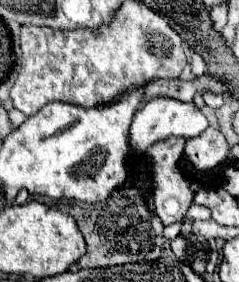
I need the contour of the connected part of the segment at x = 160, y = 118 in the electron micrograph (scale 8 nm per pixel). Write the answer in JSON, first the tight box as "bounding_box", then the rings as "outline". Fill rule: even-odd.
{"bounding_box":[129,96,209,152],"outline":[[[163,96],[161,98],[151,98],[143,108],[139,108],[135,112],[133,124],[129,128],[131,146],[133,146],[133,150],[145,152],[149,146],[153,146],[153,142],[161,142],[163,138],[171,138],[171,136],[195,138],[207,126],[209,126],[207,118],[203,116],[203,112],[193,102],[179,102],[175,98],[163,98]]]}

